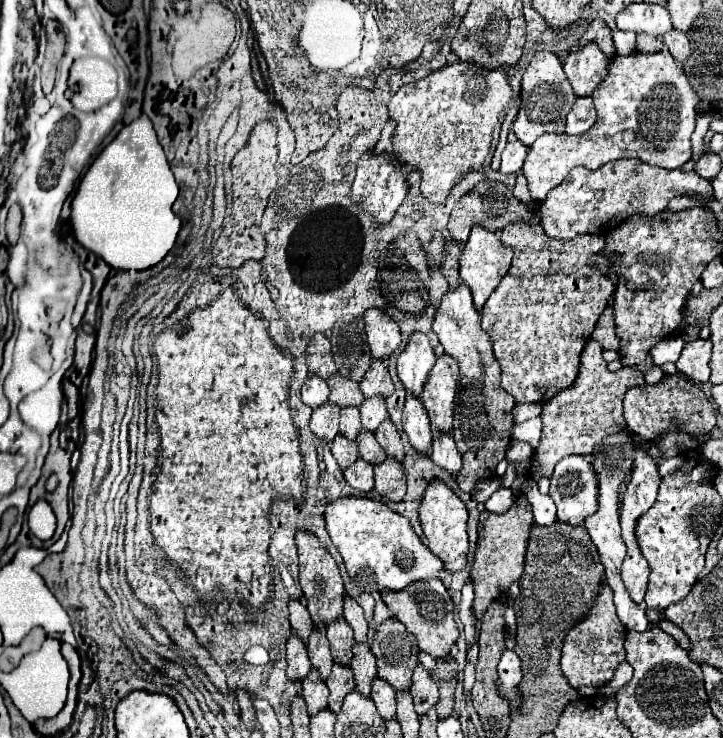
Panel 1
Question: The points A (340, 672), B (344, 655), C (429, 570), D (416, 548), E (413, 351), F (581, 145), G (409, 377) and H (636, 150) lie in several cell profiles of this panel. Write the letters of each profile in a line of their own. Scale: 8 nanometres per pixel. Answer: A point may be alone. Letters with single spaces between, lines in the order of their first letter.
A
B
C D
E G
F H

